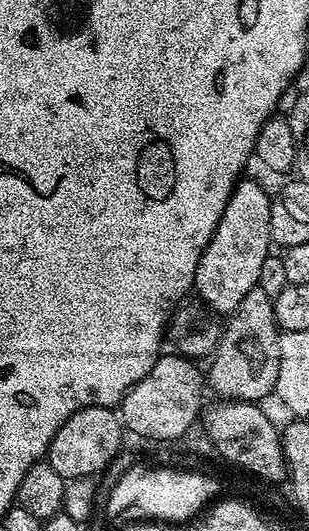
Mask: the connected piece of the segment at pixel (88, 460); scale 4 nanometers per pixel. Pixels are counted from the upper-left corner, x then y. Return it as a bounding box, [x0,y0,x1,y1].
[46,405,126,481]

